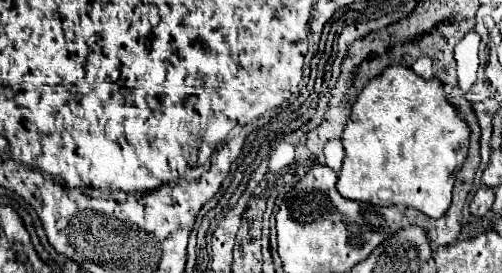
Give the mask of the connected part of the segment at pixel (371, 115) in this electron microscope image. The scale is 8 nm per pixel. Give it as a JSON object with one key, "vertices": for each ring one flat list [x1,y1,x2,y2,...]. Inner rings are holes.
{"vertices":[[389,66,361,90,341,140,345,146,345,160,337,190,343,198,371,202,375,206,413,206,431,218,439,218,451,204,455,172,463,166,467,156,469,128,447,102,443,84,437,78,423,80,411,68],[385,190,391,192,391,198,383,198,381,192]]}

